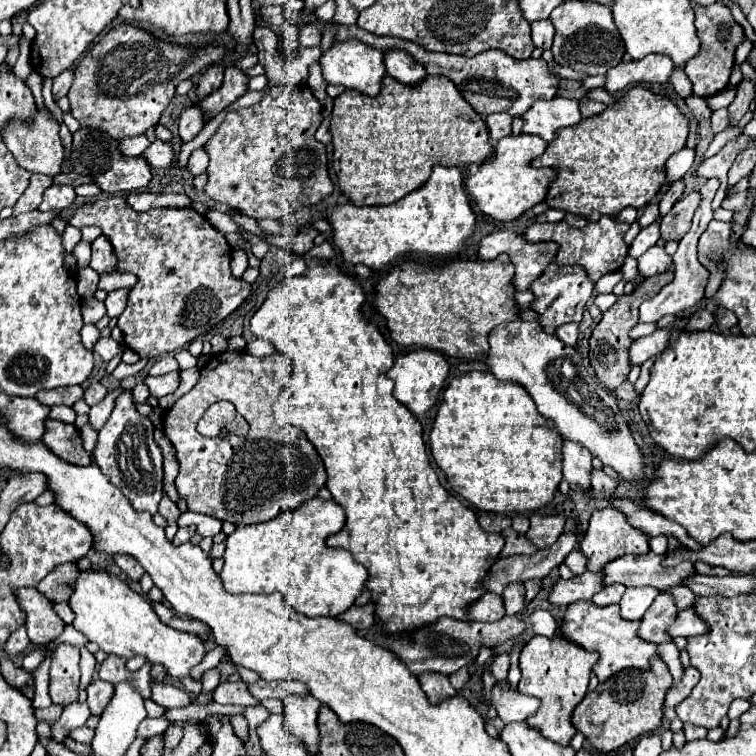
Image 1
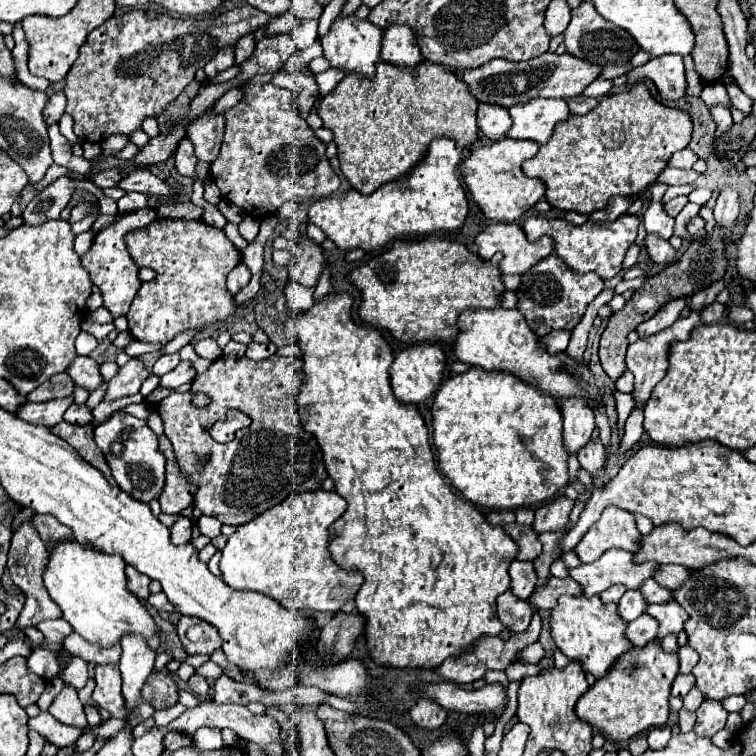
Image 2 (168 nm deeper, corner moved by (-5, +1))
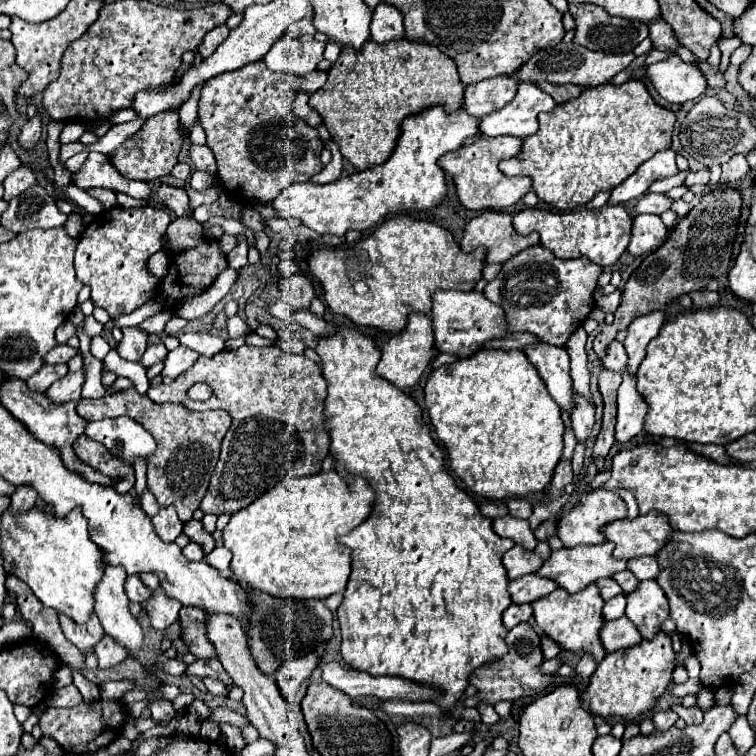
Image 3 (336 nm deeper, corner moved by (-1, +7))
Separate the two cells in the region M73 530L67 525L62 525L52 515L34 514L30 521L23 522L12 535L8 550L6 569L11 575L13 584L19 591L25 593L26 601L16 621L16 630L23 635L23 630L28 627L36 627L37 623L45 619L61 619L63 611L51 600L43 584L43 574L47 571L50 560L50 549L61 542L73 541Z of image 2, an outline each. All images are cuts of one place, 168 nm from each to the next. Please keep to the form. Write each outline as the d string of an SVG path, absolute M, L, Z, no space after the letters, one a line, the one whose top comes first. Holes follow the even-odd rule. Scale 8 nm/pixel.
M34 514L29 522L37 530L41 541L44 541L49 549L61 542L74 540L73 530L67 525L62 525L52 515Z
M23 522L12 535L10 546L8 550L8 559L6 562L6 569L11 575L13 584L19 591L25 593L26 601L24 607L19 614L16 621L16 630L23 635L23 630L28 627L36 627L37 623L45 621L45 619L61 619L63 618L63 611L51 600L49 593L47 593L43 584L43 574L47 571L47 564L50 560L50 549L44 541L41 541L37 530L35 530L31 523Z

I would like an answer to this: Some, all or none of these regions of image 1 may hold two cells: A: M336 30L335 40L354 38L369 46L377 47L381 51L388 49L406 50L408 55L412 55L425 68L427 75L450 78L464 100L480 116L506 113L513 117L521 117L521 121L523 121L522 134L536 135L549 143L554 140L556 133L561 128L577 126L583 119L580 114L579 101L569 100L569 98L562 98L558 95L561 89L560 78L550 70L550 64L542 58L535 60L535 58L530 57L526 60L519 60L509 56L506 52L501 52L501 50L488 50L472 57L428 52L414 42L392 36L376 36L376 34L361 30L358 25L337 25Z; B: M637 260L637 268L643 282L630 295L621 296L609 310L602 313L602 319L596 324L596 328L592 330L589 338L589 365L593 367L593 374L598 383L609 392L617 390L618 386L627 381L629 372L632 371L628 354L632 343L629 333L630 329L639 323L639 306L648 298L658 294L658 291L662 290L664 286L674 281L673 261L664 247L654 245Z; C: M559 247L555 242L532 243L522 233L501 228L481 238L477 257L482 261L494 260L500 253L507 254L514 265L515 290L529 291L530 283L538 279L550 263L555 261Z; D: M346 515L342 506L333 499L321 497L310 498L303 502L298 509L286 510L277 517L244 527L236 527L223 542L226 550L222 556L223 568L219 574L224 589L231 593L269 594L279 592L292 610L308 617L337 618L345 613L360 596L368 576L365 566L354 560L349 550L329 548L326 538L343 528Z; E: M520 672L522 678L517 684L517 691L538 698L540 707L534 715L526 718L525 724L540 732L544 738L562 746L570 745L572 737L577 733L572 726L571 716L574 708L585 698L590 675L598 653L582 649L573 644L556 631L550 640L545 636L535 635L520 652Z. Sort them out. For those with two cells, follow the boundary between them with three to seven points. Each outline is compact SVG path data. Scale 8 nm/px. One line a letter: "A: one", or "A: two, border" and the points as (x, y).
A: two, border (558, 96), (556, 95), (550, 99), (538, 99), (520, 116)
B: two, border (671, 270), (656, 273), (643, 279)
C: one
D: one
E: one

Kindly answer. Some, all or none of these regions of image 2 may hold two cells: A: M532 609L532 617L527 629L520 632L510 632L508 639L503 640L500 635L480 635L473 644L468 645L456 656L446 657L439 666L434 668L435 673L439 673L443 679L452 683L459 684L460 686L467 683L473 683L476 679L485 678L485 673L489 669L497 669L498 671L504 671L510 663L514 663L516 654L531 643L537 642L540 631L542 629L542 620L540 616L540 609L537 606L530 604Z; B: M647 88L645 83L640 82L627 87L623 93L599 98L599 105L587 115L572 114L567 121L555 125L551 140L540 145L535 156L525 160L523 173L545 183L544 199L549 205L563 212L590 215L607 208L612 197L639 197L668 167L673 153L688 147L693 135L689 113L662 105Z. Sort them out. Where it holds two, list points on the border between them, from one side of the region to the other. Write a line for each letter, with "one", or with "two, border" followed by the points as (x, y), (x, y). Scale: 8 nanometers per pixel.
A: one
B: one

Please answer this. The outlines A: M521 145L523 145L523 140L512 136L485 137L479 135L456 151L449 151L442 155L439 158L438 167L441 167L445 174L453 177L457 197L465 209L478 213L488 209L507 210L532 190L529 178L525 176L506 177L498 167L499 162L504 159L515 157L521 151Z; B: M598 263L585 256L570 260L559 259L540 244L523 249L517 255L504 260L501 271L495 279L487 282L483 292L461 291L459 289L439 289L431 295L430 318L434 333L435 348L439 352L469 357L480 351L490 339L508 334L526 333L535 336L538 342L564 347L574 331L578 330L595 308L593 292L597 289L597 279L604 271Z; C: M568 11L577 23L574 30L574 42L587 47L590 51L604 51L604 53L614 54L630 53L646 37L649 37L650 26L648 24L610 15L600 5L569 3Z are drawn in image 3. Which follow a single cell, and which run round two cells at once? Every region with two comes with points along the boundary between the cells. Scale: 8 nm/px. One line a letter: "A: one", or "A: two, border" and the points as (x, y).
A: one
B: two, border (482, 294), (502, 308), (506, 317), (506, 330), (508, 333)
C: one

